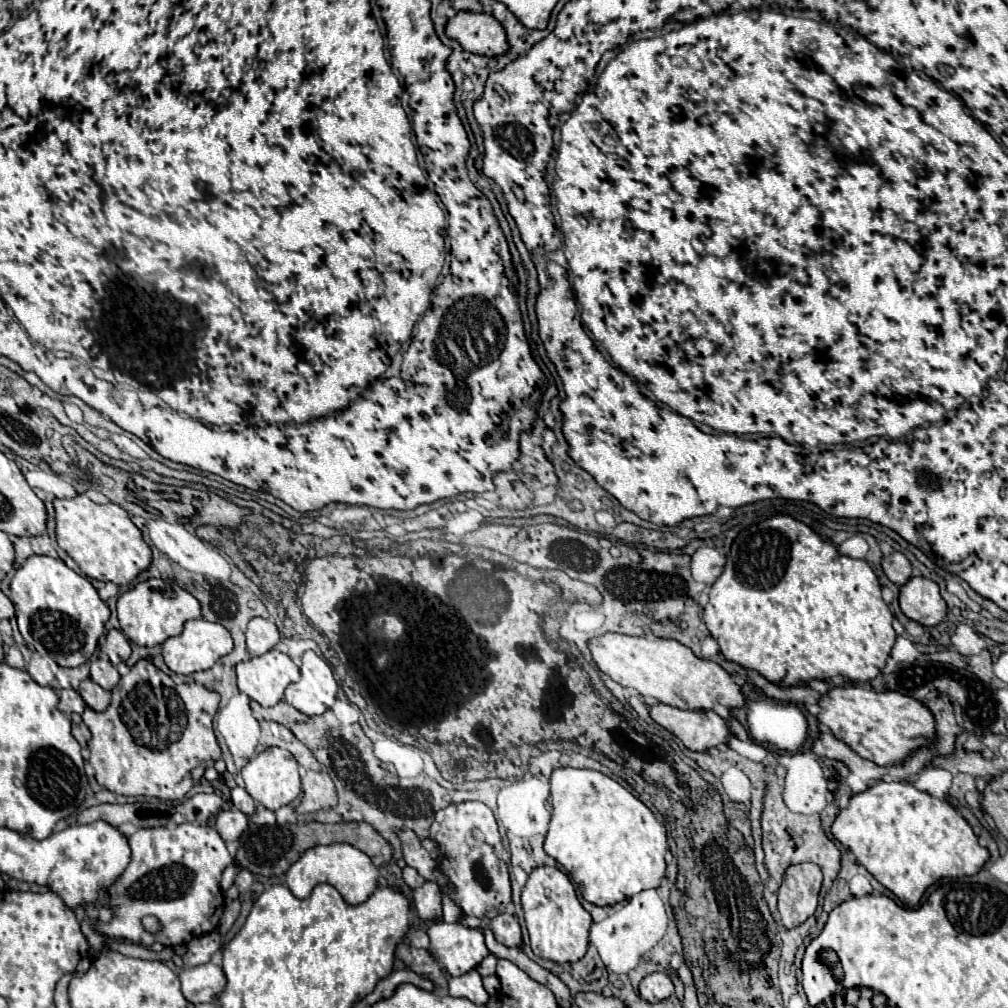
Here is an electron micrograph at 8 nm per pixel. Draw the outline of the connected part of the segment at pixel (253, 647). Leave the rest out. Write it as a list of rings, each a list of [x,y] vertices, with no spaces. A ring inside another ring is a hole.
[[[252,618],[246,630],[246,646],[250,656],[262,656],[272,650],[280,640],[280,632],[274,622],[266,618]]]

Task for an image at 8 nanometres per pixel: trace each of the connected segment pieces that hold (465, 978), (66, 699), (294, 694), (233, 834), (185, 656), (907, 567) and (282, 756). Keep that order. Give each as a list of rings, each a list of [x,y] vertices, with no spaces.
[[[470,970],[458,978],[450,978],[447,972],[444,976],[448,981],[448,994],[458,996],[458,998],[468,998],[474,1004],[486,1004],[488,1002],[488,992],[482,986],[482,976],[476,970]]]
[[[70,688],[70,690],[60,690],[58,694],[60,694],[60,706],[58,708],[62,712],[66,712],[66,714],[72,714],[72,712],[82,714],[84,712],[86,704],[77,691]]]
[[[312,650],[302,656],[302,678],[288,686],[284,692],[284,700],[308,716],[324,714],[336,702],[338,684],[334,680],[332,668],[316,656]]]
[[[222,810],[216,814],[214,828],[224,842],[230,842],[242,836],[242,832],[246,830],[246,824],[248,824],[248,818],[240,810]]]
[[[204,618],[186,622],[182,634],[172,636],[162,644],[164,662],[176,674],[194,674],[194,672],[208,670],[208,668],[212,668],[216,664],[218,658],[222,658],[222,656],[226,656],[230,652],[232,652],[232,636],[230,636],[230,632],[222,624],[214,624],[214,622],[208,622]]]
[[[894,552],[890,556],[884,556],[884,562],[882,562],[882,568],[886,572],[886,576],[896,584],[896,586],[904,586],[910,578],[912,578],[912,564],[910,560],[900,554],[900,552]]]
[[[266,748],[264,752],[256,754],[242,770],[240,770],[246,792],[254,798],[256,804],[268,808],[268,810],[278,810],[300,794],[300,776],[298,776],[298,762],[290,752],[284,752],[282,748]]]

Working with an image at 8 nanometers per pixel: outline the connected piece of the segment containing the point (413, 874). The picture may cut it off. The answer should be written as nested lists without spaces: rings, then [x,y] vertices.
[[[408,866],[402,870],[402,878],[410,888],[418,888],[418,886],[424,884],[424,878],[414,868],[408,868]]]

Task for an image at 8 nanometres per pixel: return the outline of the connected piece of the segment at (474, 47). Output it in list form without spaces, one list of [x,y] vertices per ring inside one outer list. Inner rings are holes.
[[[460,10],[448,18],[446,36],[458,40],[466,52],[482,56],[498,56],[508,50],[506,32],[500,22],[486,12]]]

